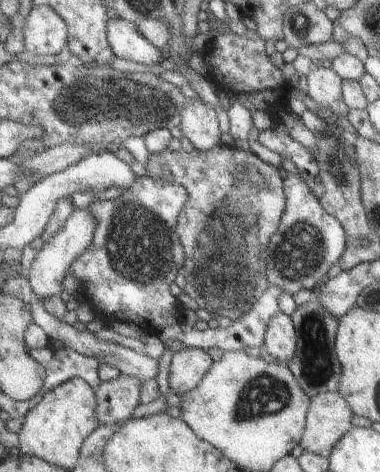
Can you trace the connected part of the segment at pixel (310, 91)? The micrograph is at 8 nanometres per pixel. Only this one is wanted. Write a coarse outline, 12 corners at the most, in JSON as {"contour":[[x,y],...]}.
{"contour":[[315,66],[306,95],[340,117],[349,107],[340,95],[343,79]]}

